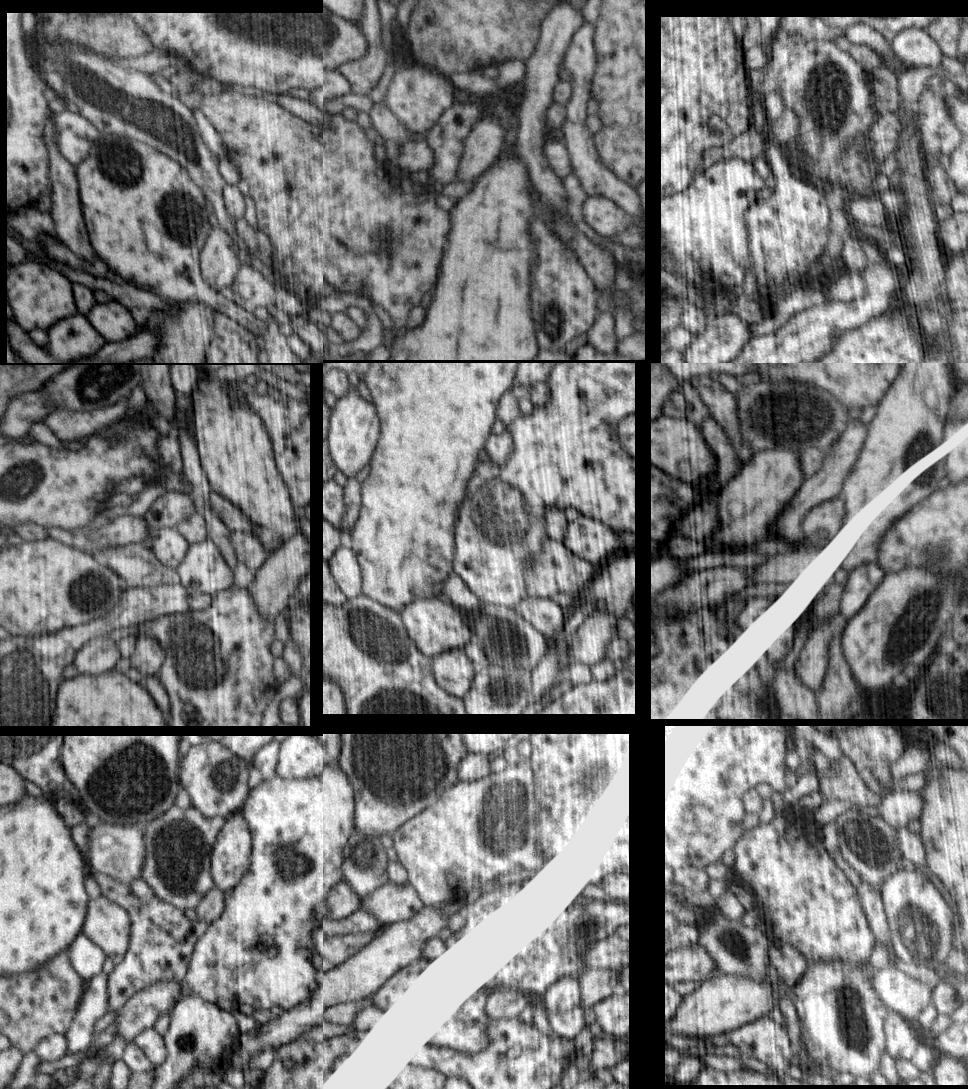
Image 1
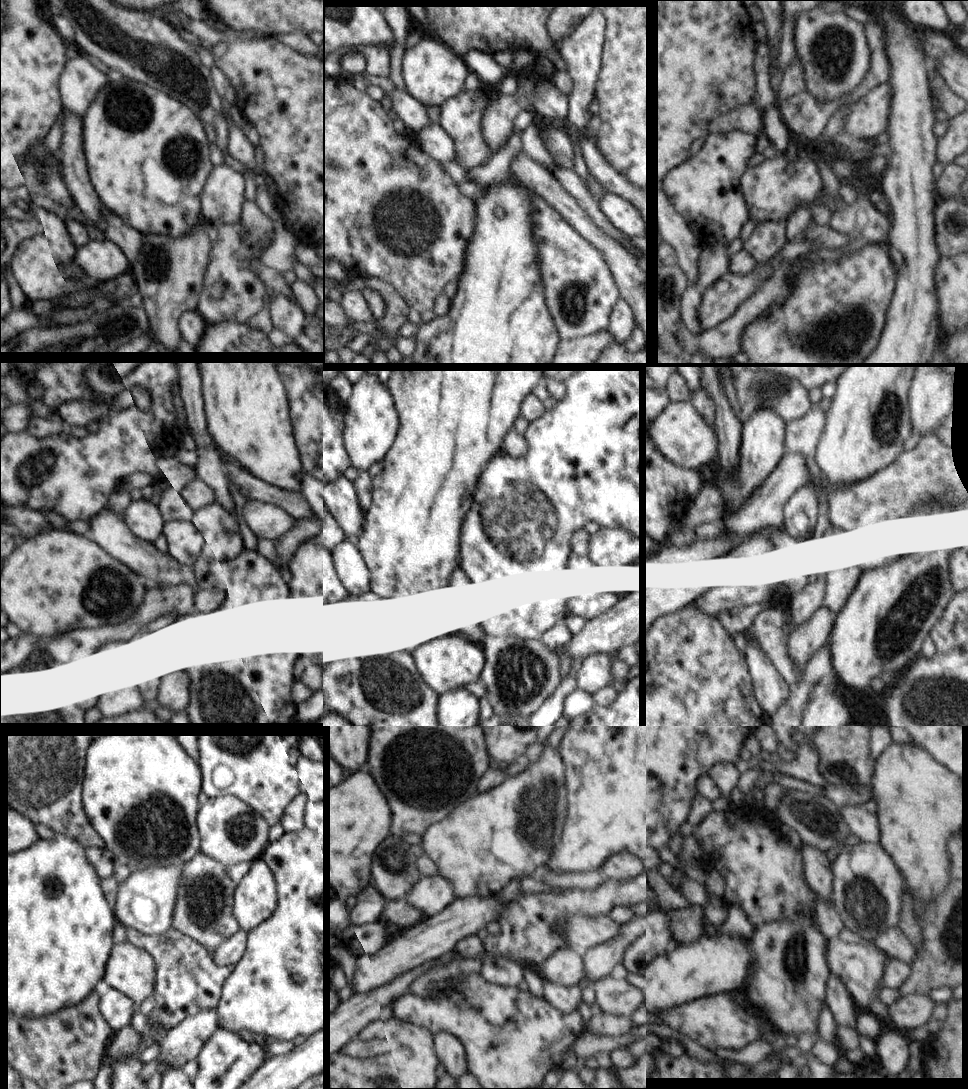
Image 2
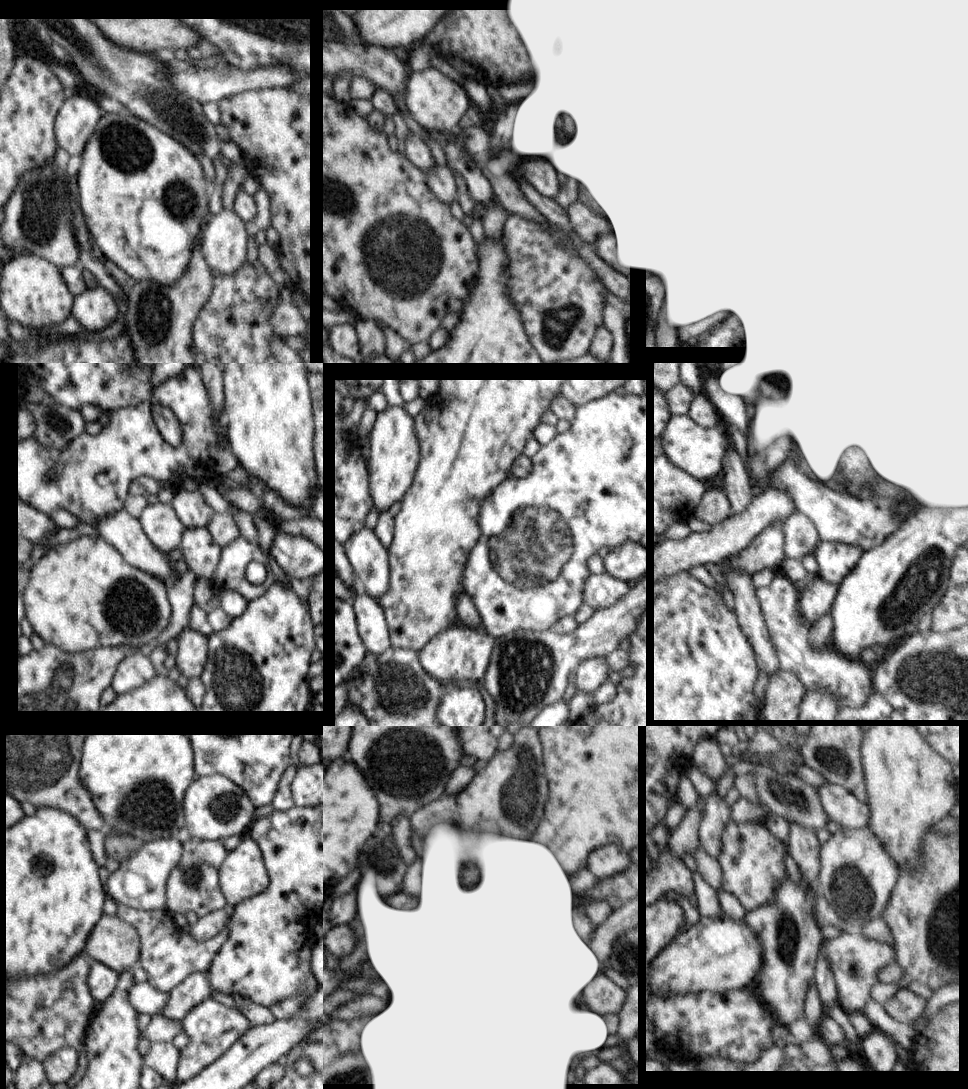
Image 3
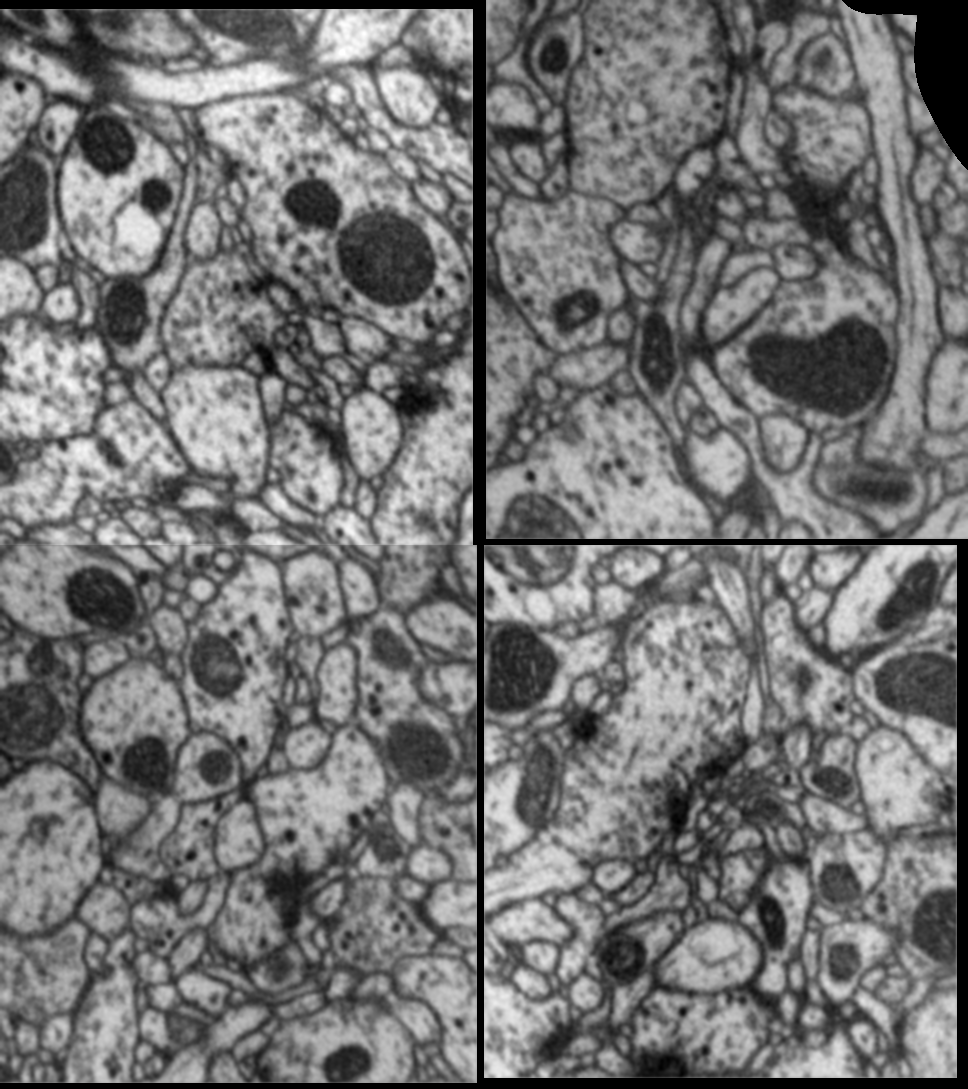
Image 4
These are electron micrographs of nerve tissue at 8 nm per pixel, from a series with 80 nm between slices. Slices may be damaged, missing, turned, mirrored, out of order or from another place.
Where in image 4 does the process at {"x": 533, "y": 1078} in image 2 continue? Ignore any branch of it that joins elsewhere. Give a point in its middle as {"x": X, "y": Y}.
{"x": 490, "y": 1029}

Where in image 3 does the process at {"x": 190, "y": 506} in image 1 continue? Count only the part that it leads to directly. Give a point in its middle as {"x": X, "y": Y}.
{"x": 193, "y": 509}

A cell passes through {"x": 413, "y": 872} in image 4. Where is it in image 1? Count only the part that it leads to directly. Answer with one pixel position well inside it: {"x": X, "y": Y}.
{"x": 389, "y": 904}

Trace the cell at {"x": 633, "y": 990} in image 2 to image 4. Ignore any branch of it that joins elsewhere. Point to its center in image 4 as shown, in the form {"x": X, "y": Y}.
{"x": 587, "y": 992}

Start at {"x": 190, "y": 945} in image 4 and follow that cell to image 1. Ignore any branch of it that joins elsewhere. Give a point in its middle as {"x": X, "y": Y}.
{"x": 140, "y": 1013}

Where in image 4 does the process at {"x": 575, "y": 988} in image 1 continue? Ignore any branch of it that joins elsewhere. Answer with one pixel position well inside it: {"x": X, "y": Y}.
{"x": 542, "y": 958}

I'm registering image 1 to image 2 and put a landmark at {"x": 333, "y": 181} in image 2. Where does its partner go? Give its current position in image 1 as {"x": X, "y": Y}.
{"x": 321, "y": 219}

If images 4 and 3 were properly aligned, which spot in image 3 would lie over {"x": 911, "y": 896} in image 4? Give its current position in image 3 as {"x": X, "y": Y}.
{"x": 921, "y": 903}

